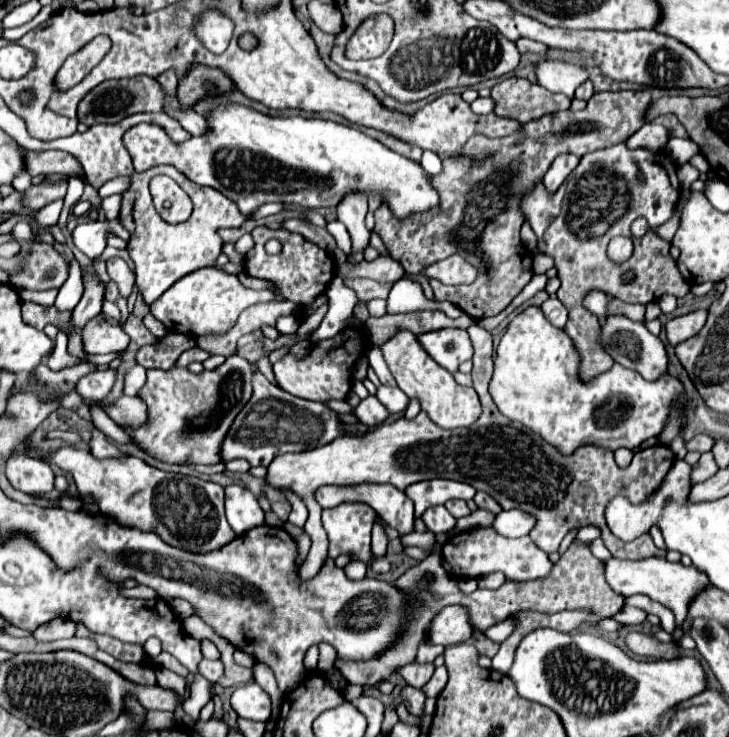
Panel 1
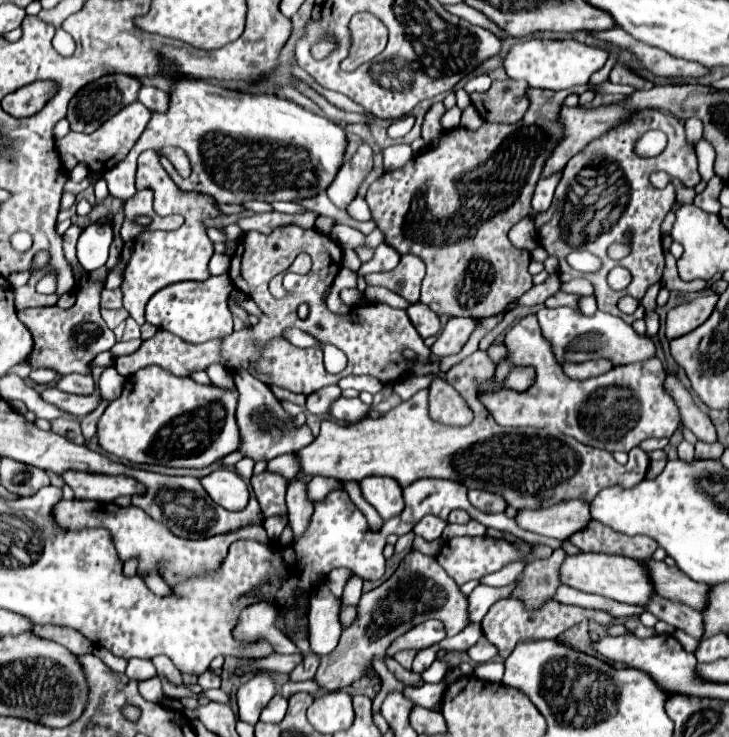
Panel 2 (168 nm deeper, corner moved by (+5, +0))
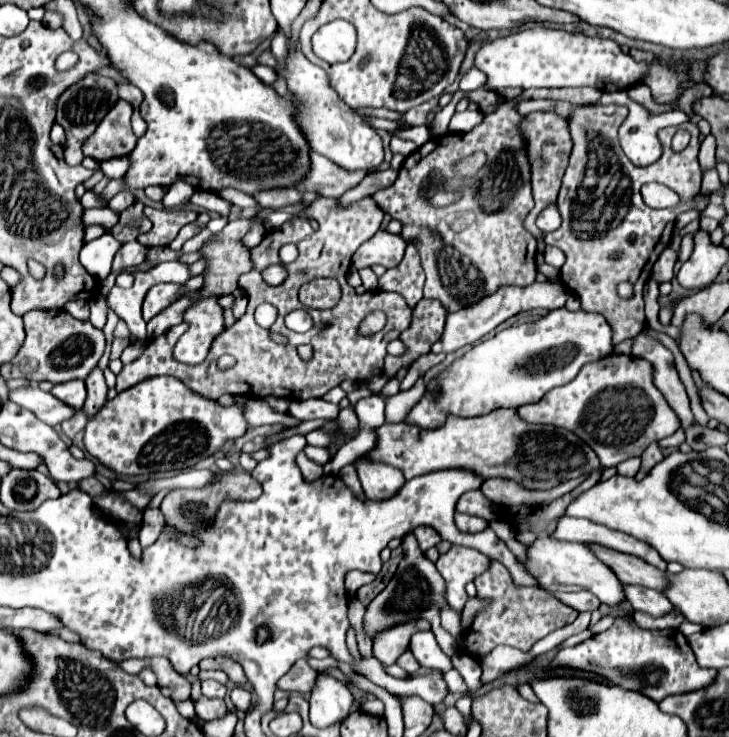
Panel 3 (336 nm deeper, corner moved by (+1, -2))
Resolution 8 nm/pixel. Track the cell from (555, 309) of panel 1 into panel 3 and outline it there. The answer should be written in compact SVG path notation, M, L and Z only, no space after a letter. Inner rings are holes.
M556 308L536 322L500 330L432 378L420 402L404 418L404 424L436 430L446 422L448 414L482 416L496 408L538 402L548 390L570 382L586 362L608 356L612 352L610 336L612 328L604 322L604 316L584 310L570 312L568 308Z

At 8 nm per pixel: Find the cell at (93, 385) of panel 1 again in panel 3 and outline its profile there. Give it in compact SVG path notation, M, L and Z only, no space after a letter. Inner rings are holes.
M72 380L72 382L56 384L50 392L52 392L60 402L72 406L74 410L80 410L80 408L84 406L84 400L86 400L84 380Z

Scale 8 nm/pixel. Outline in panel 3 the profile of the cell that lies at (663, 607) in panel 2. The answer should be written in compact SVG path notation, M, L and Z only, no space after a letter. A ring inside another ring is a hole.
M624 584L624 596L626 596L626 602L630 602L630 606L634 610L646 612L650 616L662 616L662 614L674 610L674 606L668 602L668 598L662 592L650 590L644 586Z

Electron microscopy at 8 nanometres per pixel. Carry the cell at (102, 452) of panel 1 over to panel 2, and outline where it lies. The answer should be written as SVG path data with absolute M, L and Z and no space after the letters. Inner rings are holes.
M104 400L96 412L90 412L88 416L84 416L84 418L82 418L82 422L80 422L80 424L82 424L82 434L84 434L84 438L86 438L86 440L90 440L90 438L94 438L94 436L96 436L96 420L98 420L98 416L104 412L106 404L108 404L108 402Z

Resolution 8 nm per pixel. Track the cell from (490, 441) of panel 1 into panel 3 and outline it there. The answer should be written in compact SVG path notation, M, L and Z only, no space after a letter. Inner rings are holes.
M498 408L492 414L476 416L476 418L448 418L448 422L440 430L416 430L414 426L386 422L382 428L378 428L376 448L366 456L400 468L406 480L434 472L434 470L444 470L444 468L470 468L470 470L476 470L484 478L492 478L492 476L510 478L532 490L548 490L560 482L566 482L566 480L582 476L584 472L596 470L594 450L586 442L582 442L574 432L556 428L556 426L528 424L518 416L516 408Z

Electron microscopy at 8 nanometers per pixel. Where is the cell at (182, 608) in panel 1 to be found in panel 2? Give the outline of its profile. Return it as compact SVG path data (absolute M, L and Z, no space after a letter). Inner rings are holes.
M256 602L246 606L238 620L236 620L236 628L234 628L234 638L242 640L242 642L258 642L258 640L266 640L276 652L280 654L294 654L300 652L282 632L280 628L276 628L276 620L280 616L280 610L276 604L272 602Z

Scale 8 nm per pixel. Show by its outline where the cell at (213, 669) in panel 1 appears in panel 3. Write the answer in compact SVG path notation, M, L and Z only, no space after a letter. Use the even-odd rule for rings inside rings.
M204 680L202 682L202 694L208 698L224 698L226 696L226 686L216 682L216 680Z

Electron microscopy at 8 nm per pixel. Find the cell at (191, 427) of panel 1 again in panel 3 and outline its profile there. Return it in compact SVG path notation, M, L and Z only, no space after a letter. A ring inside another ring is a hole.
M148 378L106 402L84 428L84 448L114 474L142 476L194 466L226 440L244 436L248 422L242 410L222 408L192 394L178 378Z

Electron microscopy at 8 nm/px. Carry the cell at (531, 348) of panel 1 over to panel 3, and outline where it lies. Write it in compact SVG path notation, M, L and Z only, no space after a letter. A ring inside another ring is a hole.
M608 354L602 360L588 362L588 366L580 368L580 374L572 382L550 390L548 394L544 394L544 398L540 398L540 402L520 406L518 414L532 424L552 424L576 432L598 454L604 468L618 466L632 456L640 456L650 442L658 442L680 428L676 412L668 406L668 402L664 402L664 396L660 394L660 390L656 390L652 382L652 366L648 366L648 362L644 362L642 358L632 358L624 354Z

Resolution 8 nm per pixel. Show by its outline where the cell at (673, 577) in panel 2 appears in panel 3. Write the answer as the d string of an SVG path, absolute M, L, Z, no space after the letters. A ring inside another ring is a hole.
M588 544L588 548L594 552L598 560L602 560L616 574L616 578L620 578L622 584L640 584L656 590L664 590L664 586L668 584L664 582L664 572L656 570L654 566L648 566L648 562L642 562L640 558L620 554L600 544Z

